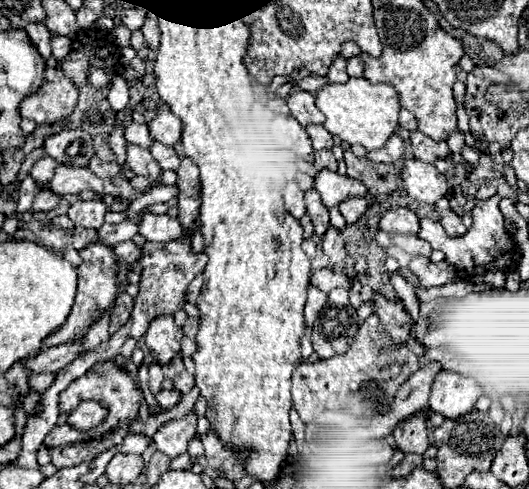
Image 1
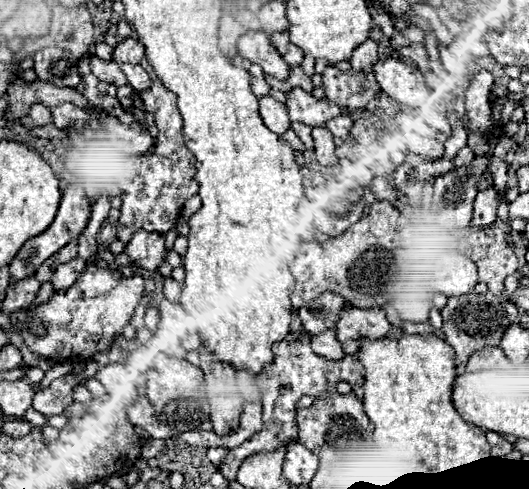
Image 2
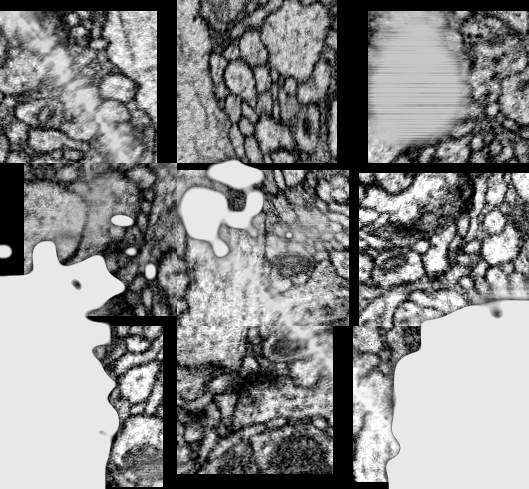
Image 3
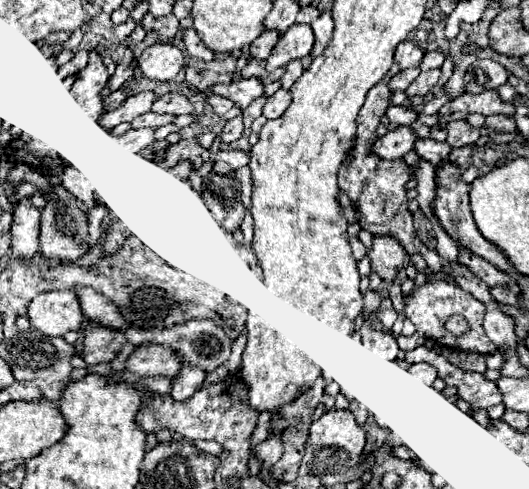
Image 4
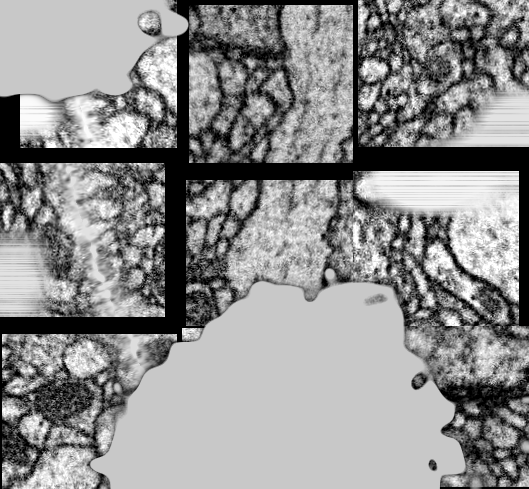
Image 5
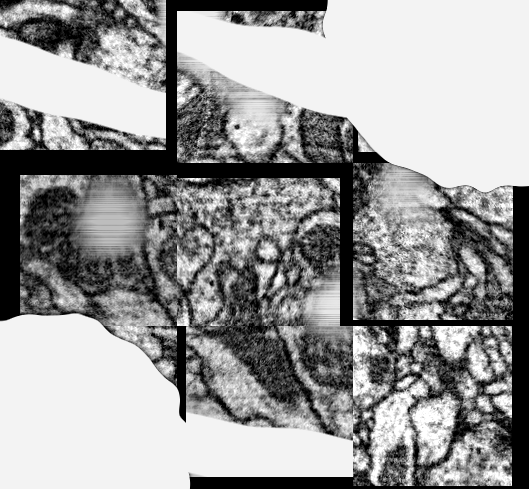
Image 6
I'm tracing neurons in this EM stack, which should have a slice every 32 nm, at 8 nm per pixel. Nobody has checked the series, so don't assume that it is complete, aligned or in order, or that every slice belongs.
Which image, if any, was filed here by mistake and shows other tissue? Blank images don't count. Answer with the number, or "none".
6

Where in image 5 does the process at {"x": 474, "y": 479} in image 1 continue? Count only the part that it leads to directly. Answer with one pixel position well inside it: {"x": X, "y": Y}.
{"x": 57, "y": 435}

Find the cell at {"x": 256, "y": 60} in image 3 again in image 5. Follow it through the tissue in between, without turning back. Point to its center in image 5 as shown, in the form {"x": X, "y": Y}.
{"x": 231, "y": 75}

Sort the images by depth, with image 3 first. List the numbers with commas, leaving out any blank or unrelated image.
3, 1, 4, 2, 5

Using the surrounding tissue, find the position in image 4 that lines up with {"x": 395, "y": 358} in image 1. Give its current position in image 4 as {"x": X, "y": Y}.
{"x": 116, "y": 273}

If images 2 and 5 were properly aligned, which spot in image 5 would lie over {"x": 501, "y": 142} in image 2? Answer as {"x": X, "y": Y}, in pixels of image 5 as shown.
{"x": 8, "y": 204}

